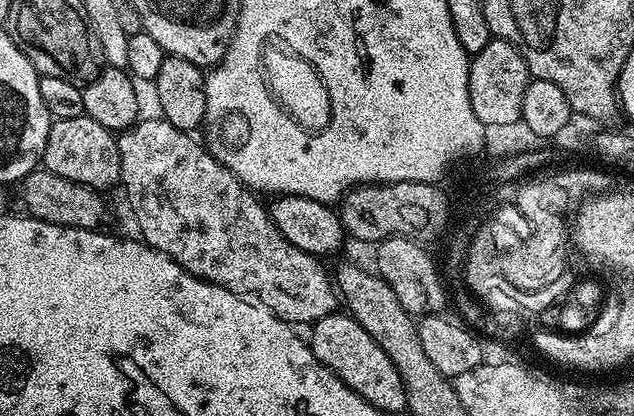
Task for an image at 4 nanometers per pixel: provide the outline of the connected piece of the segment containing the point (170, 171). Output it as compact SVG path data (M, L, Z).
M164 117L156 118L142 118L134 123L132 127L128 127L126 131L120 132L117 135L119 157L121 158L120 186L122 188L125 187L126 193L129 194L129 203L133 206L134 213L137 214L137 223L141 226L140 238L148 243L150 247L155 248L155 250L162 251L167 258L176 261L183 269L187 269L187 273L191 273L196 279L204 279L206 283L214 283L223 289L231 289L231 293L246 296L252 299L254 303L259 303L261 306L274 311L277 316L287 323L312 325L318 319L334 314L339 307L339 292L334 280L331 278L330 272L329 275L325 272L325 267L321 264L324 262L318 256L308 255L303 249L291 245L291 241L287 241L283 237L283 233L279 233L279 229L273 224L273 218L269 215L269 207L266 204L261 204L257 200L260 198L250 191L248 187L241 184L235 177L235 173L231 173L231 169L227 169L219 160L213 158L200 142L197 144L190 132L175 129L175 125L168 123Z

